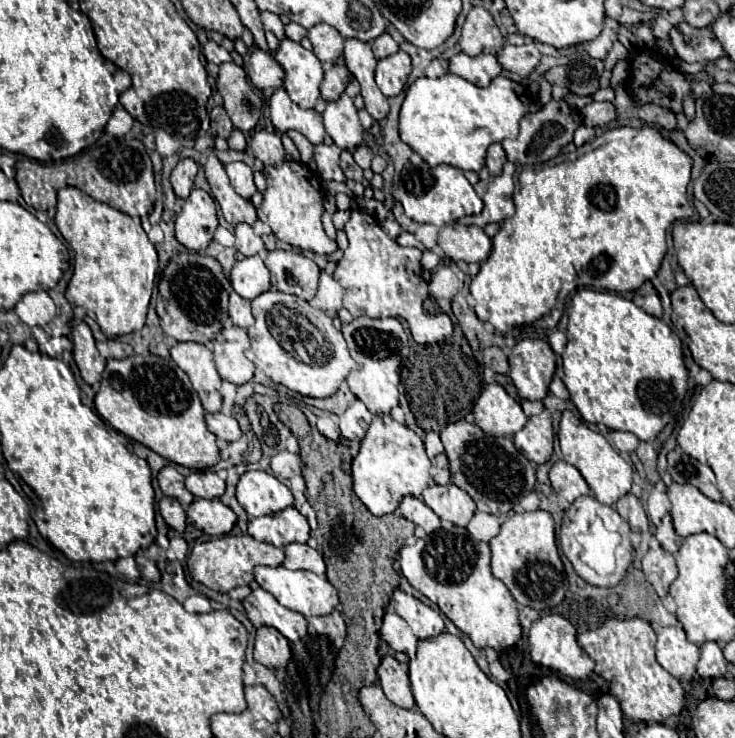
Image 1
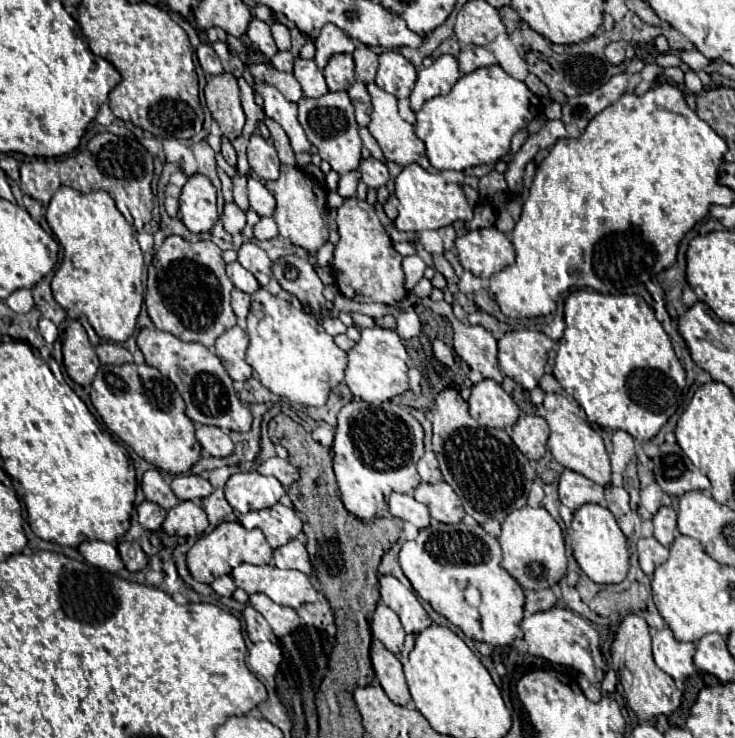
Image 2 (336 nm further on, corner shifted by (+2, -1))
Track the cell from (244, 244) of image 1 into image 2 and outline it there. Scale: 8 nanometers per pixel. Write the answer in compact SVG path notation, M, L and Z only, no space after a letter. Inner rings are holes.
M247 241L247 243L241 245L241 249L239 249L239 263L247 271L251 271L255 275L255 279L259 281L261 287L265 287L269 283L269 279L271 279L271 259L253 241Z

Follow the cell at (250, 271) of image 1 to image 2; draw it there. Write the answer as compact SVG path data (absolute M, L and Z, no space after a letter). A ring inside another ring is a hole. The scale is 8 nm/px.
M235 261L235 263L229 263L227 265L227 275L229 279L233 281L233 285L245 293L255 293L259 289L257 285L257 279L247 271L247 269L241 269L241 263Z

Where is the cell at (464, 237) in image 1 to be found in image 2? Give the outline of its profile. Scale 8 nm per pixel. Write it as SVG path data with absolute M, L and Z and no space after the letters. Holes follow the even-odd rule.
M495 227L457 237L455 247L459 251L463 269L481 279L489 279L491 275L515 263L513 243Z

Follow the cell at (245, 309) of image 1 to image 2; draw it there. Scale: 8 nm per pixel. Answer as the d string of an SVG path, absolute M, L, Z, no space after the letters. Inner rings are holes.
M233 289L231 291L231 307L237 315L237 325L245 329L245 317L247 317L249 307L251 307L251 297L239 289Z

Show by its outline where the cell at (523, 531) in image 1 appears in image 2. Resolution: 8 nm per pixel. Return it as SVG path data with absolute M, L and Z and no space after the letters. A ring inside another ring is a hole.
M521 507L507 515L503 521L503 531L499 535L503 549L503 567L519 581L523 589L547 589L561 581L567 569L565 557L565 539L557 521L543 507Z

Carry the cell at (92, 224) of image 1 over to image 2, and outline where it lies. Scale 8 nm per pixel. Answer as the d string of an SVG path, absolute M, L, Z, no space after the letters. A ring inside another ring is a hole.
M59 187L55 191L45 219L63 247L63 261L51 281L55 301L63 309L77 307L99 337L117 343L127 341L135 333L148 278L135 229L125 221L109 193L81 193L71 187Z

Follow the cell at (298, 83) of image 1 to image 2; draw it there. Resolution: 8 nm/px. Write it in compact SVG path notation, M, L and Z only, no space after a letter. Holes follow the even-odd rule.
M297 57L293 75L301 83L305 97L321 97L321 95L325 95L329 91L327 83L325 83L325 77L323 77L321 69L315 65L313 59Z

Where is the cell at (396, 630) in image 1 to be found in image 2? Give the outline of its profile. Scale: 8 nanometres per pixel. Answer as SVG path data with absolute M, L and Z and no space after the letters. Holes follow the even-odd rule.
M383 603L377 605L373 621L371 621L371 633L375 639L379 639L391 653L399 653L405 641L405 631L401 621L397 621L397 615Z

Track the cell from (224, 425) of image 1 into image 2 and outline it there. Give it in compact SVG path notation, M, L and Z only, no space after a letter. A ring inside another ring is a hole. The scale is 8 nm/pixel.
M195 425L195 435L201 447L211 455L211 457L227 457L233 453L233 441L223 429L211 427L211 425Z

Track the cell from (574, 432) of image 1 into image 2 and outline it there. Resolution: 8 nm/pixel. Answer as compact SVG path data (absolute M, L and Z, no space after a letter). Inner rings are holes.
M545 393L543 397L543 407L547 411L545 419L551 427L551 435L549 435L549 451L555 457L557 463L561 463L563 467L577 471L581 475L585 475L587 479L599 483L599 485L609 485L611 483L611 465L609 465L609 455L605 451L603 439L599 433L595 433L589 423L583 419L581 407L573 401L567 399L561 393Z

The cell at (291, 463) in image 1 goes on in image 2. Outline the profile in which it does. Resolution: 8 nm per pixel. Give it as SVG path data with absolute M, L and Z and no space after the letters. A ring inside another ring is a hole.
M271 457L267 461L263 461L257 471L261 475L273 475L283 487L289 487L293 481L299 479L299 473L297 469L287 461L287 459L281 459L281 457Z

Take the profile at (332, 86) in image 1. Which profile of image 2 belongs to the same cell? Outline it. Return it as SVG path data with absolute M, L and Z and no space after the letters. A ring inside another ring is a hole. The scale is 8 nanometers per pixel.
M347 53L333 55L331 61L327 63L327 67L323 69L329 91L347 91L357 81L353 67L355 67L355 63L353 63L351 55L347 55Z

